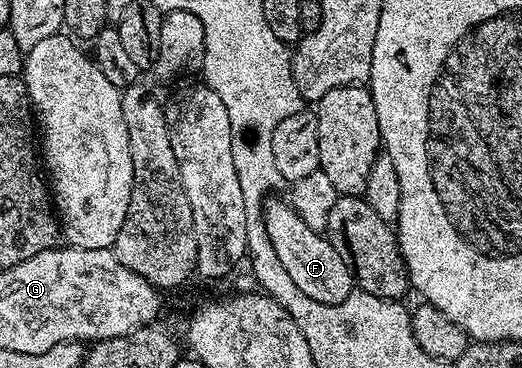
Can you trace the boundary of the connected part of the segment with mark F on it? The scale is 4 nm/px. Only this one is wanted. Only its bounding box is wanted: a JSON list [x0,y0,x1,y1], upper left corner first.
[262,197,354,303]

